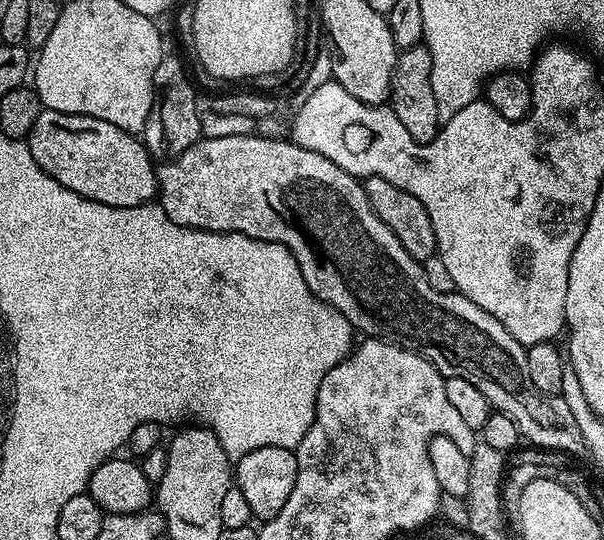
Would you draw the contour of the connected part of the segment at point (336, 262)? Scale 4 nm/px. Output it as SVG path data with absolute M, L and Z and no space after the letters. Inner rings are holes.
M260 133L239 135L238 137L214 137L213 139L201 137L194 145L190 145L190 149L186 149L186 153L182 153L176 159L161 162L157 166L156 189L159 206L163 207L166 217L170 217L170 221L174 221L179 227L193 227L199 231L233 231L234 233L242 233L251 239L261 239L282 245L292 254L294 261L298 261L298 269L302 269L302 277L306 281L310 293L314 293L322 301L326 301L331 307L338 309L338 313L342 313L342 317L346 317L346 321L350 321L350 325L357 332L365 331L363 333L365 336L373 339L385 339L387 343L396 343L408 351L413 351L415 355L421 355L423 359L433 363L441 375L445 377L462 377L462 381L470 381L470 385L476 386L482 393L482 397L486 397L486 401L492 406L493 411L506 413L506 417L510 417L510 421L514 421L514 425L518 425L521 440L527 441L531 446L543 447L546 451L561 453L569 451L572 455L583 452L585 448L582 432L578 430L578 421L574 421L574 416L571 415L570 409L566 406L564 396L561 394L547 395L534 389L534 381L530 381L530 369L526 369L526 348L518 341L514 341L514 337L510 337L510 333L506 333L504 326L498 321L494 321L494 317L490 317L490 313L478 309L478 305L474 305L474 301L470 301L465 295L456 291L438 293L438 289L434 289L434 285L430 285L430 281L426 281L426 273L421 260L410 257L410 253L406 253L406 249L402 249L402 241L398 241L398 237L394 237L394 233L390 233L388 226L380 222L374 209L370 209L370 201L366 201L364 184L361 180L357 179L355 175L338 169L338 165L334 165L334 161L326 161L326 157L322 157L310 149L302 149L287 138L284 139L263 139ZM368 243L376 243L380 252L375 255L374 252L368 251Z

